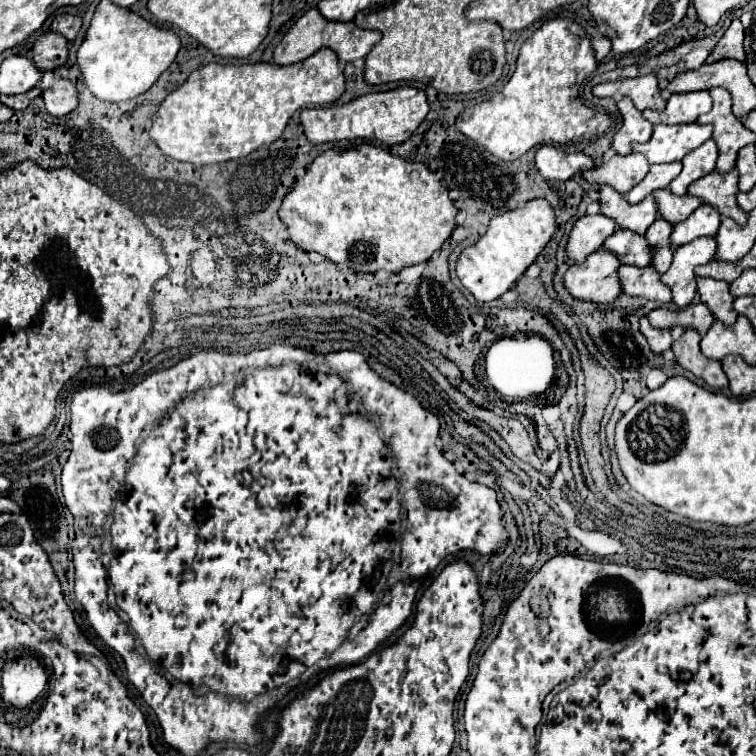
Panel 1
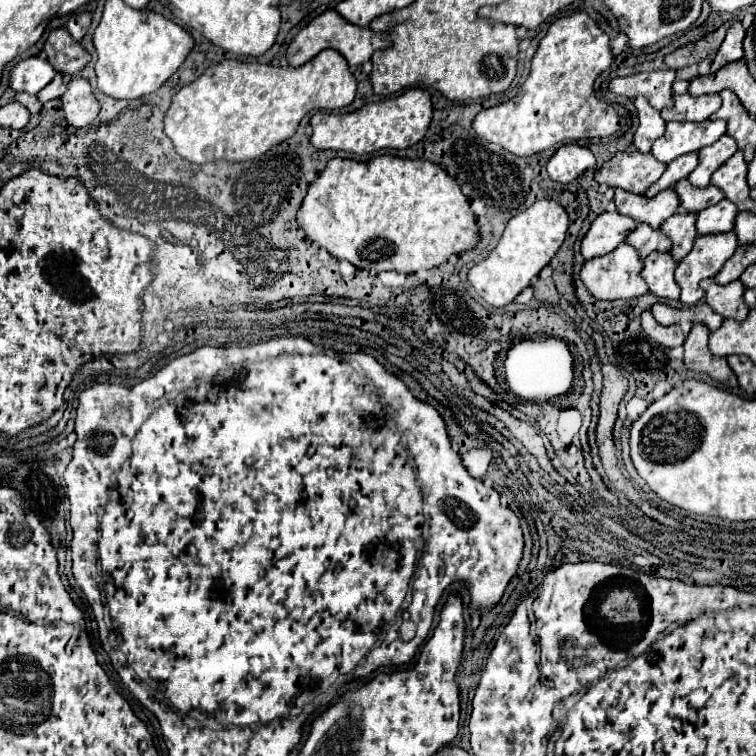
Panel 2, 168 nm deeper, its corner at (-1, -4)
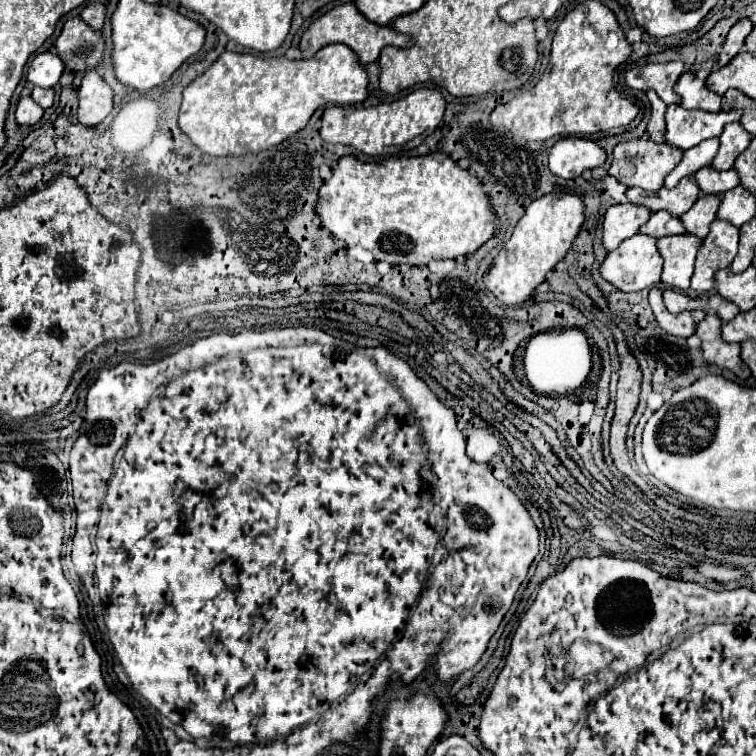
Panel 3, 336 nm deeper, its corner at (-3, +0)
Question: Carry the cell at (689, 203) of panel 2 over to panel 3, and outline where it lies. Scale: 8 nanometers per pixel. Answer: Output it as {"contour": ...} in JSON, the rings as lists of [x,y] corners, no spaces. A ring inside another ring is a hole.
{"contour":[[[709,166],[695,172],[693,180],[699,184],[703,194],[715,194],[715,196],[725,194],[725,192],[729,192],[731,188],[735,188],[739,184],[739,176],[737,176],[735,170],[717,172],[717,170],[709,168]]]}

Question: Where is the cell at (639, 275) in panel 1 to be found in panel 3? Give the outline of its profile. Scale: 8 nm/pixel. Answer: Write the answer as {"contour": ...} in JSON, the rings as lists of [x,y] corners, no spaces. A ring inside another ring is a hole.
{"contour":[[[681,234],[681,236],[665,236],[657,240],[659,254],[663,256],[663,274],[661,282],[679,290],[689,288],[689,280],[693,276],[693,264],[695,264],[695,254],[699,250],[703,240]]]}

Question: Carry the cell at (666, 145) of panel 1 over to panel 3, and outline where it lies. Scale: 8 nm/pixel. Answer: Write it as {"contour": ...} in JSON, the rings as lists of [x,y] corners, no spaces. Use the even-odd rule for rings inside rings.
{"contour":[[[671,104],[665,116],[665,142],[679,150],[689,150],[707,138],[721,136],[725,124],[737,122],[739,118],[739,110],[711,114],[705,110],[683,110],[681,106]]]}

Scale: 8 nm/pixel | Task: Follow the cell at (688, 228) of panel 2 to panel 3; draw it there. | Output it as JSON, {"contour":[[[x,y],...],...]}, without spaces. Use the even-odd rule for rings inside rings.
{"contour":[[[699,196],[699,200],[691,206],[691,210],[681,216],[687,234],[705,238],[709,232],[709,224],[715,220],[717,208],[719,208],[719,196]]]}

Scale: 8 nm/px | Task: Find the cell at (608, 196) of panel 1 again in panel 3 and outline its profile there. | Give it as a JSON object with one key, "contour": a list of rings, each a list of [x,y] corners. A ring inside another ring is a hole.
{"contour":[[[683,178],[675,188],[667,190],[661,188],[659,192],[645,192],[639,188],[629,188],[627,190],[627,200],[639,206],[647,206],[651,212],[655,210],[667,210],[671,216],[681,216],[685,214],[697,200],[699,196],[699,186],[691,178]]]}

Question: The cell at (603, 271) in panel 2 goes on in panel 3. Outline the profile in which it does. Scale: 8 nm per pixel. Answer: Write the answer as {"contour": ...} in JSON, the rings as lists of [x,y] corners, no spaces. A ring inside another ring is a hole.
{"contour":[[[635,234],[627,240],[623,240],[619,244],[617,250],[609,252],[605,256],[605,260],[599,266],[599,272],[603,276],[603,280],[607,280],[609,284],[613,284],[617,290],[621,292],[639,292],[639,290],[651,290],[659,284],[659,276],[661,276],[661,266],[663,266],[663,258],[657,252],[655,246],[655,238],[645,236],[645,234]]]}

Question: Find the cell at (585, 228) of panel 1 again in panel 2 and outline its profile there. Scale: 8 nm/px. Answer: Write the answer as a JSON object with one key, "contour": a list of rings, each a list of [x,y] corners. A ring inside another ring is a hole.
{"contour":[[[617,210],[605,212],[593,220],[589,232],[581,242],[581,254],[585,256],[585,260],[605,256],[621,242],[625,242],[625,236],[629,236],[629,232],[633,232],[635,228],[637,222],[629,216],[619,214]]]}

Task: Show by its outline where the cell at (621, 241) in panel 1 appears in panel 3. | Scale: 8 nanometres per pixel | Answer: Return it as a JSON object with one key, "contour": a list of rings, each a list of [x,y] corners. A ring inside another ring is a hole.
{"contour":[[[659,210],[649,216],[649,220],[639,228],[641,234],[653,236],[653,238],[663,238],[663,236],[675,236],[675,234],[685,234],[685,228],[679,218],[673,218],[669,212]]]}

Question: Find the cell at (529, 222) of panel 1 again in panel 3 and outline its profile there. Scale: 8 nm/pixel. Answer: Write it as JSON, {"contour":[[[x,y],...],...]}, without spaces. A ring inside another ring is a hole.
{"contour":[[[551,192],[533,200],[523,218],[517,222],[513,236],[505,242],[503,250],[491,264],[491,270],[483,276],[483,282],[495,298],[507,306],[515,306],[525,302],[533,290],[545,280],[545,274],[553,270],[553,266],[565,258],[571,242],[579,234],[583,224],[583,202],[579,196]]]}

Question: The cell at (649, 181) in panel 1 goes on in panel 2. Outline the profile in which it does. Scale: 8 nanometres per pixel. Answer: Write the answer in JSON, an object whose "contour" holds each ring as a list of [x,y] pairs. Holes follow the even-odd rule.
{"contour":[[[689,152],[685,156],[679,156],[677,160],[673,160],[673,164],[667,166],[665,174],[645,192],[645,196],[657,196],[659,192],[663,192],[665,188],[671,188],[677,184],[677,180],[687,178],[699,164],[699,152]]]}

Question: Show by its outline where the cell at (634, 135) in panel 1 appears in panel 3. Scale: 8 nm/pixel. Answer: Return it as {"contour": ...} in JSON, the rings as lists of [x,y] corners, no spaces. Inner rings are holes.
{"contour":[[[649,90],[647,92],[647,98],[649,98],[649,104],[651,104],[651,120],[647,124],[647,136],[655,142],[663,142],[663,134],[665,134],[665,112],[667,112],[667,106],[659,100],[659,96]]]}

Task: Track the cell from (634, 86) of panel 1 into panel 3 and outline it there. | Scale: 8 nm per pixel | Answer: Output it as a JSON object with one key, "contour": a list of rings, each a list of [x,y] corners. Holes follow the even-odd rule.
{"contour":[[[665,62],[647,64],[643,68],[631,68],[625,72],[625,84],[635,90],[655,90],[665,104],[677,104],[679,96],[673,92],[675,82],[685,72],[685,64]]]}

